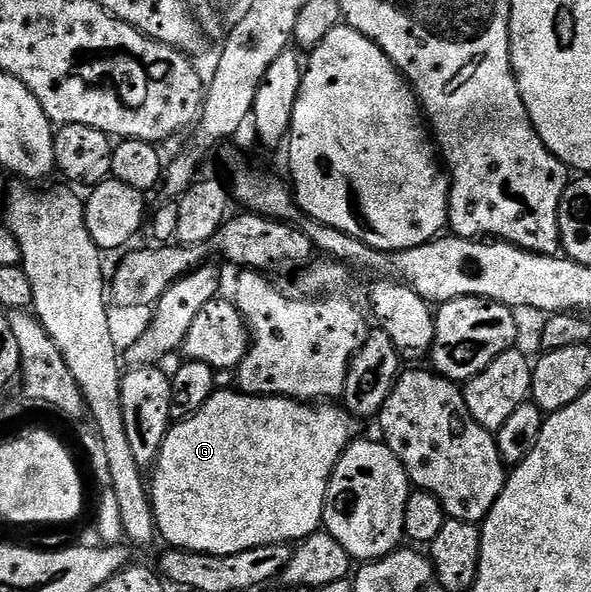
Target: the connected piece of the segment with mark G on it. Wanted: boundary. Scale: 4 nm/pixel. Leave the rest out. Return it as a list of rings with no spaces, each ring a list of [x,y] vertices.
[[[237,389],[221,390],[214,390],[213,395],[203,405],[203,409],[174,422],[165,435],[161,452],[151,471],[151,498],[160,538],[166,539],[169,547],[181,547],[184,551],[198,551],[208,555],[230,555],[243,553],[243,549],[259,549],[259,545],[275,545],[276,543],[293,545],[320,532],[325,518],[325,498],[329,479],[333,475],[335,465],[341,460],[341,455],[355,439],[353,416],[341,405],[314,405],[309,401],[282,399],[276,395],[247,395]]]

